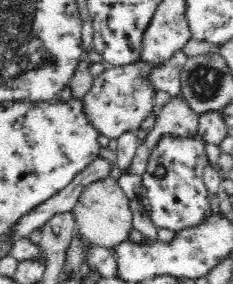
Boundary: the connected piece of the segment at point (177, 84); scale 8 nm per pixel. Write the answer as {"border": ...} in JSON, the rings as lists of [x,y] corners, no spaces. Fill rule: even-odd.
{"border":[[[182,50],[175,52],[169,60],[166,60],[162,65],[155,66],[151,69],[147,80],[156,91],[165,90],[172,97],[180,94],[181,88],[181,73],[185,63],[187,62],[187,55]]]}

